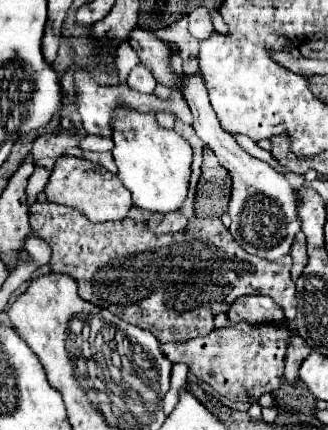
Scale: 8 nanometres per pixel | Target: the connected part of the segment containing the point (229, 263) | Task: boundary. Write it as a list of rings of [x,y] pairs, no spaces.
[[[51,201],[35,203],[31,213],[31,227],[53,249],[53,257],[49,261],[51,271],[69,273],[79,283],[79,295],[85,301],[109,309],[127,323],[149,329],[161,343],[187,341],[211,333],[213,317],[217,313],[227,313],[231,303],[241,295],[269,295],[285,311],[287,321],[293,321],[295,317],[297,297],[295,283],[289,273],[291,255],[285,255],[277,261],[267,261],[245,253],[221,219],[191,219],[185,231],[157,237],[147,231],[145,223],[137,223],[133,219],[91,223],[87,217],[83,217],[83,213]]]

